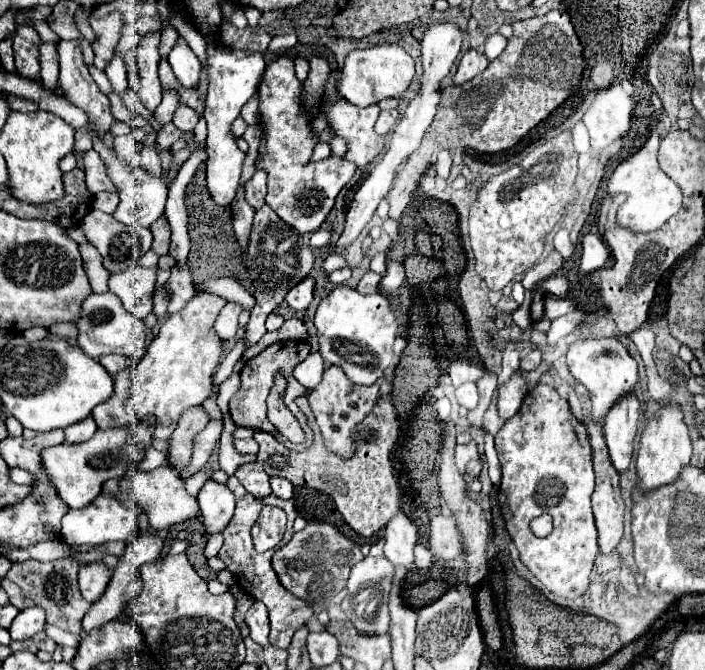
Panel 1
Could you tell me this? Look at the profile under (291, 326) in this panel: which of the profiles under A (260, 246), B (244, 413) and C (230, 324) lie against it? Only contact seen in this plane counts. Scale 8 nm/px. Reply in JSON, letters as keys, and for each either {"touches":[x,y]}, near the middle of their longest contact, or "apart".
{"A":{"touches":[259,341]},"B":{"touches":[275,342]},"C":"apart"}

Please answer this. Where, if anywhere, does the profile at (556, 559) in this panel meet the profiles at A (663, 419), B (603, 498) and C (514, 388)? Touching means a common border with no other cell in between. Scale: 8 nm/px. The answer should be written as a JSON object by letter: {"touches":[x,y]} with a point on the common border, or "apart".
{"A":"apart","B":{"touches":[593,486]},"C":{"touches":[519,408]}}

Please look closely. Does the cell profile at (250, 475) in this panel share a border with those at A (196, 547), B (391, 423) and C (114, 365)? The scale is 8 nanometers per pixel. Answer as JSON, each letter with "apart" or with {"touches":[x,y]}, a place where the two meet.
{"A":"apart","B":{"touches":[263,468]},"C":"apart"}

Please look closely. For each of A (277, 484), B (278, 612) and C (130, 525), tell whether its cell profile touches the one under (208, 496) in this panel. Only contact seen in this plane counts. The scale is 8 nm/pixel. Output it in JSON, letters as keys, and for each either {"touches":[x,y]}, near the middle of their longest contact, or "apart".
{"A":"apart","B":{"touches":[235,505]},"C":"apart"}

